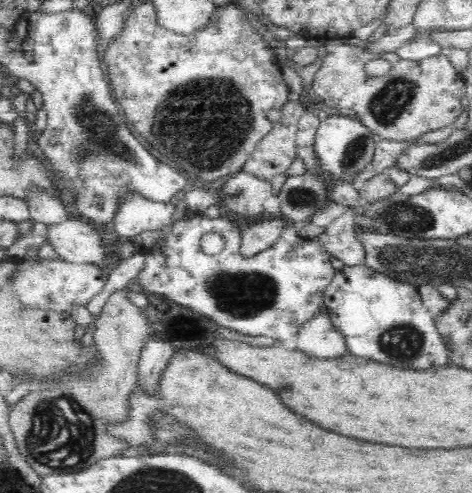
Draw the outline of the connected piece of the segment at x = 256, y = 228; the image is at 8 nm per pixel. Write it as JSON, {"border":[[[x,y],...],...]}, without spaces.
{"border":[[[269,215],[260,216],[242,231],[241,252],[244,254],[258,254],[270,248],[281,236],[284,227],[290,222],[285,217],[274,218]]]}

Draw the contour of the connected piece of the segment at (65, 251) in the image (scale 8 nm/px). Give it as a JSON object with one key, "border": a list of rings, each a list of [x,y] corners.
{"border":[[[71,217],[47,228],[46,240],[64,262],[98,265],[105,258],[102,236],[86,219]]]}

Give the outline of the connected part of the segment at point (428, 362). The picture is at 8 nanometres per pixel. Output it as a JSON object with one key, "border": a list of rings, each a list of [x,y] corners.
{"border":[[[345,265],[336,271],[324,294],[328,319],[341,332],[347,352],[416,370],[450,366],[446,337],[437,332],[434,318],[442,315],[451,302],[428,284],[413,286],[394,281],[365,265]]]}

